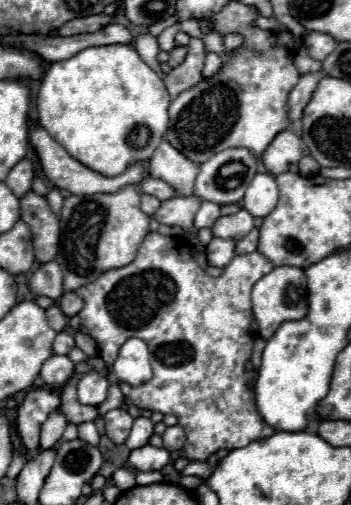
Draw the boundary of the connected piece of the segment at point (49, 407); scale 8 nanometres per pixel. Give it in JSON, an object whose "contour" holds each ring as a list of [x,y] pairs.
{"contour":[[[33,388],[25,394],[19,410],[17,410],[17,432],[21,436],[23,448],[29,458],[41,452],[39,448],[39,428],[47,420],[53,410],[61,408],[59,390],[57,388]]]}

